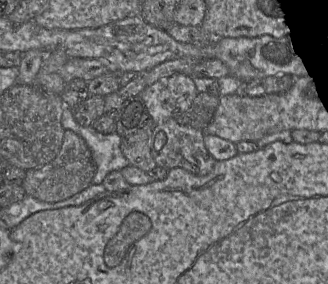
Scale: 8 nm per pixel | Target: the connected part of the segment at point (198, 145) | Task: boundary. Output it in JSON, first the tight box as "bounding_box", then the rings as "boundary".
{"bounding_box":[150,118,216,176],"boundary":[[[175,118],[155,124],[150,132],[151,154],[160,167],[183,168],[197,176],[209,174],[216,160],[208,152],[204,131],[181,125]]]}

